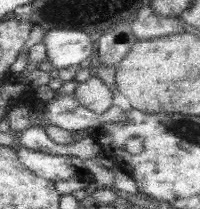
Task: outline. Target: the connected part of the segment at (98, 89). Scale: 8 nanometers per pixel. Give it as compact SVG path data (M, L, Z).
M94 75L79 82L73 94L83 107L94 113L105 113L113 106L113 92L107 87L107 83Z

